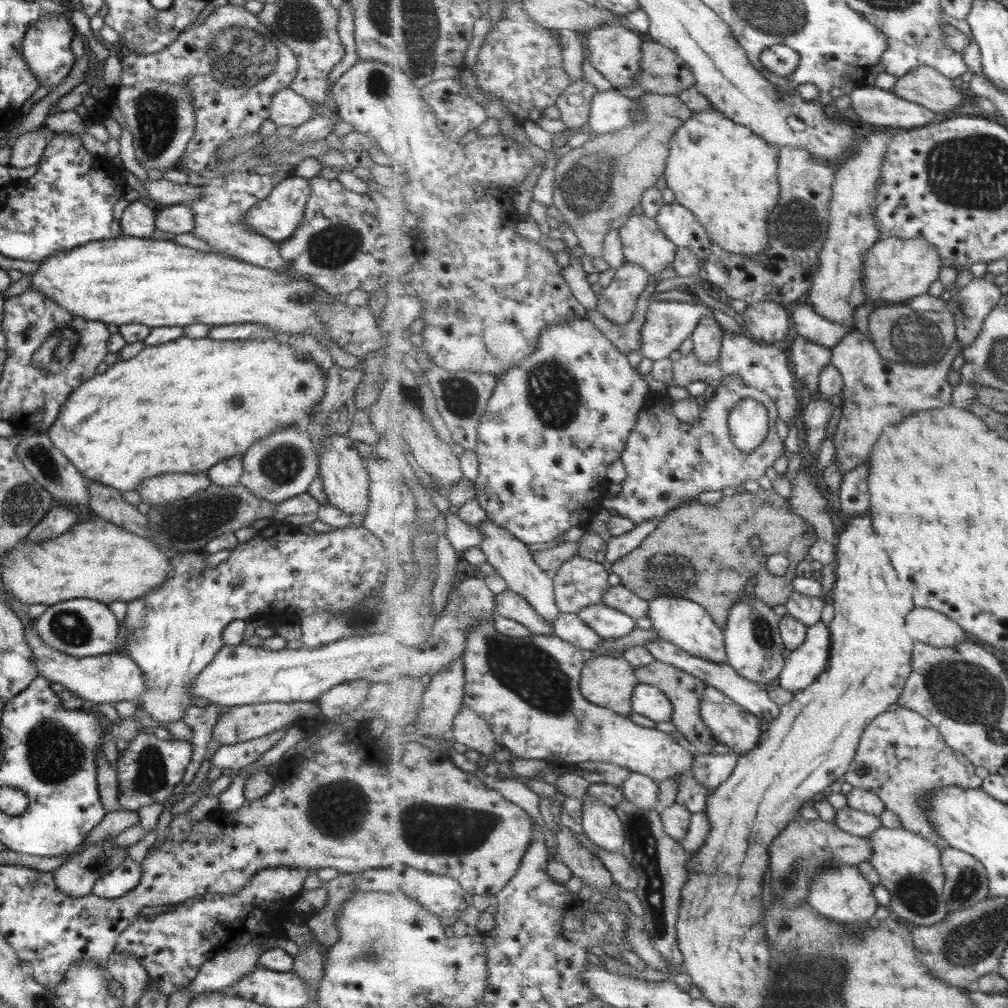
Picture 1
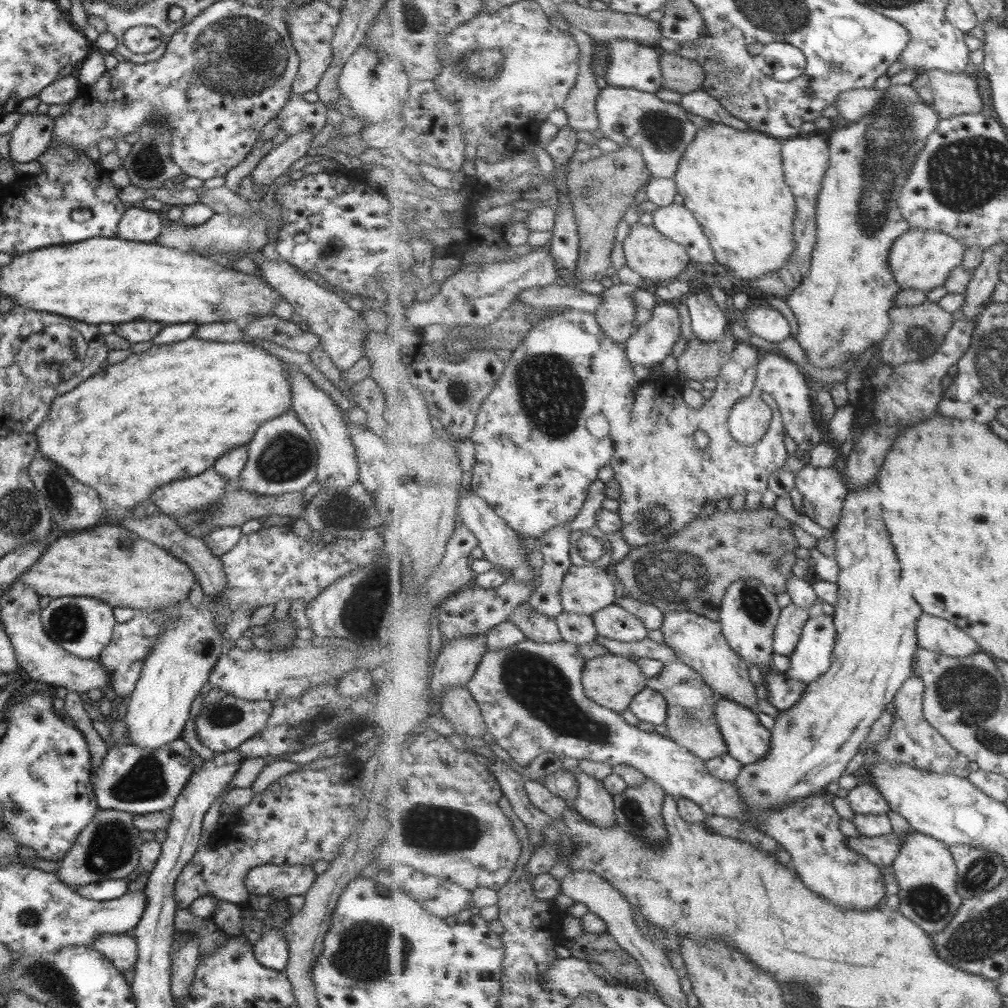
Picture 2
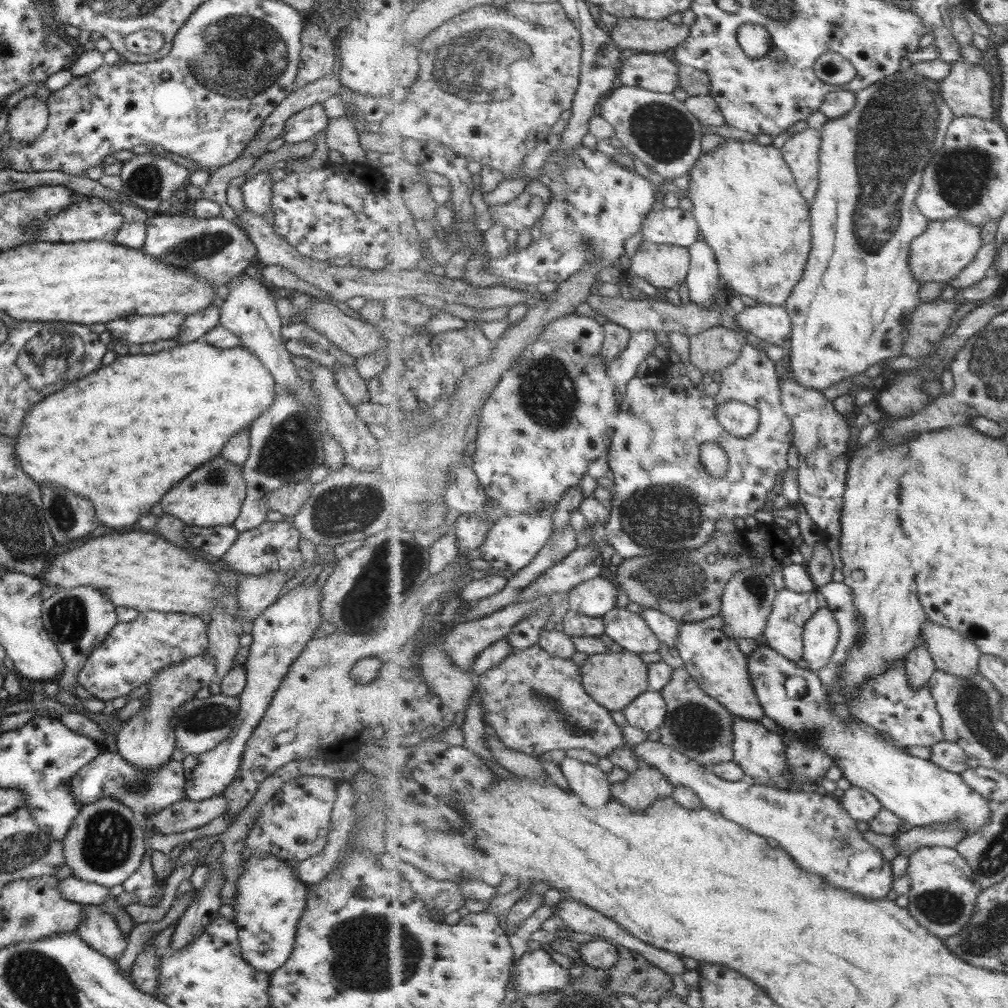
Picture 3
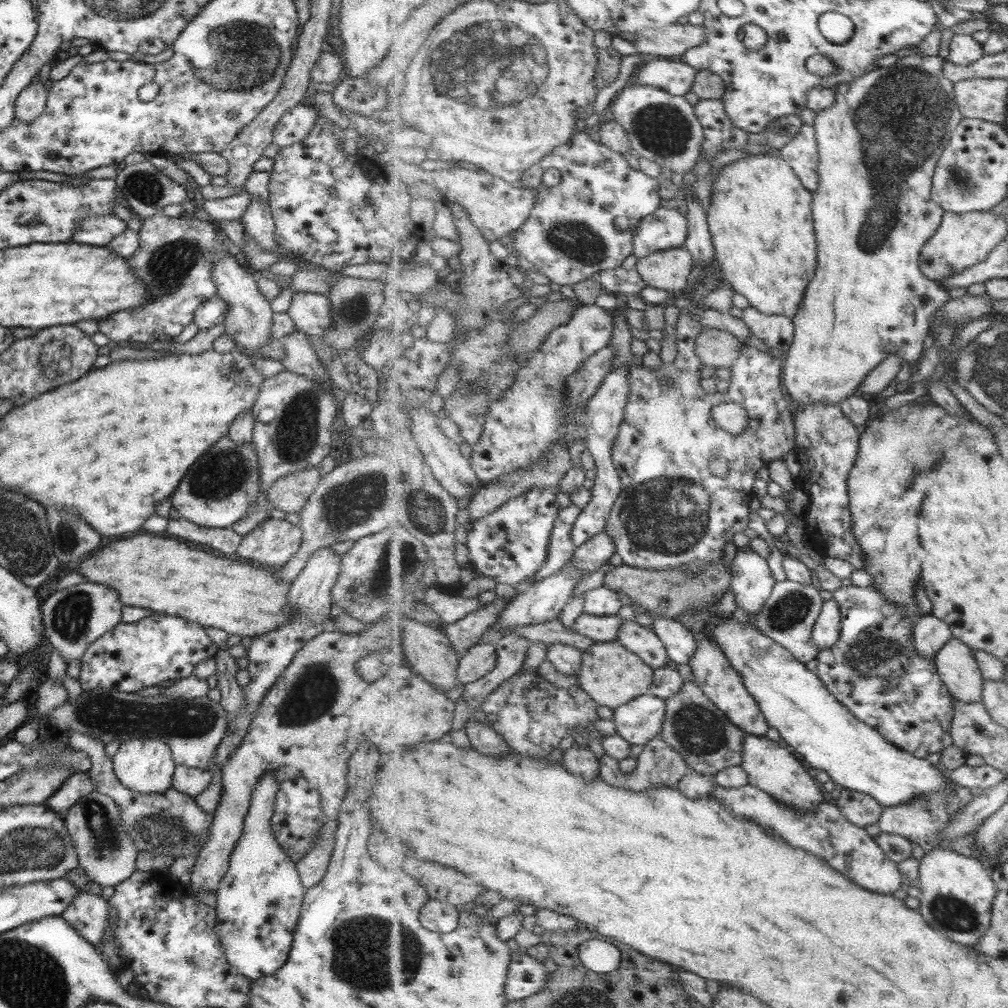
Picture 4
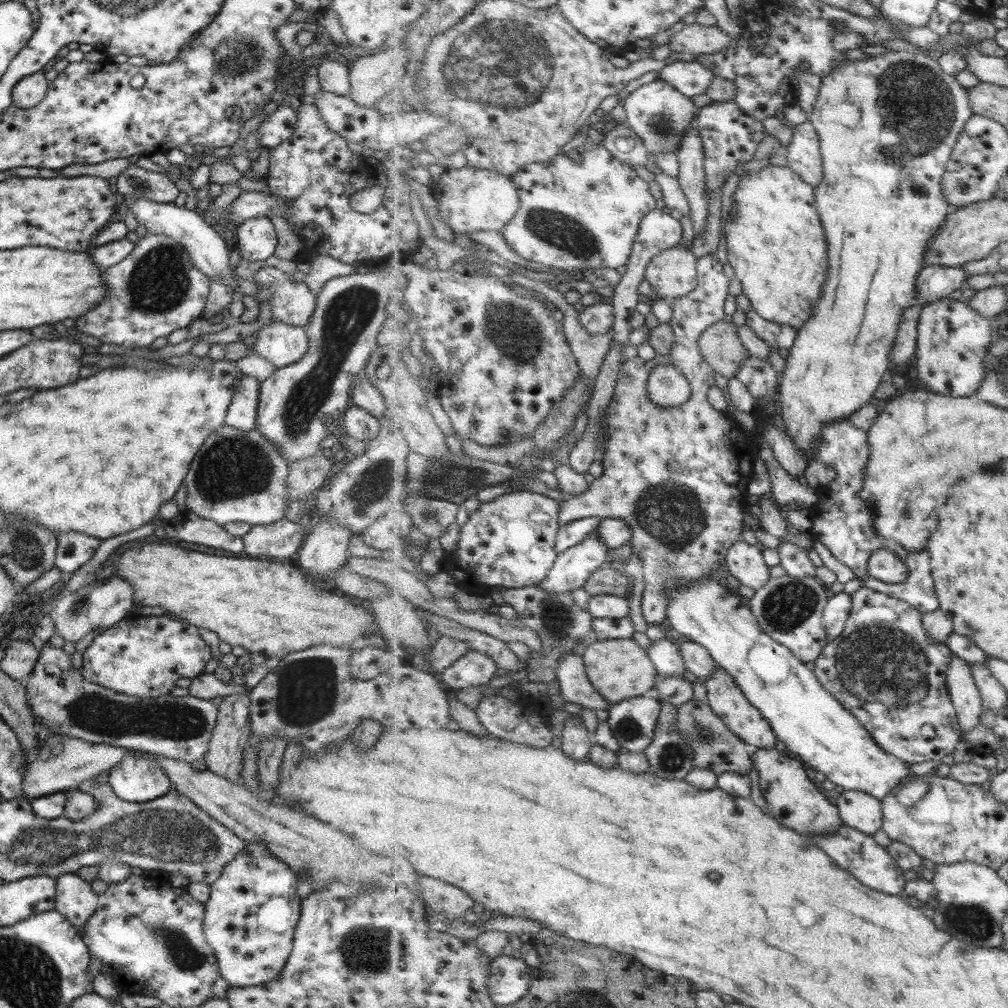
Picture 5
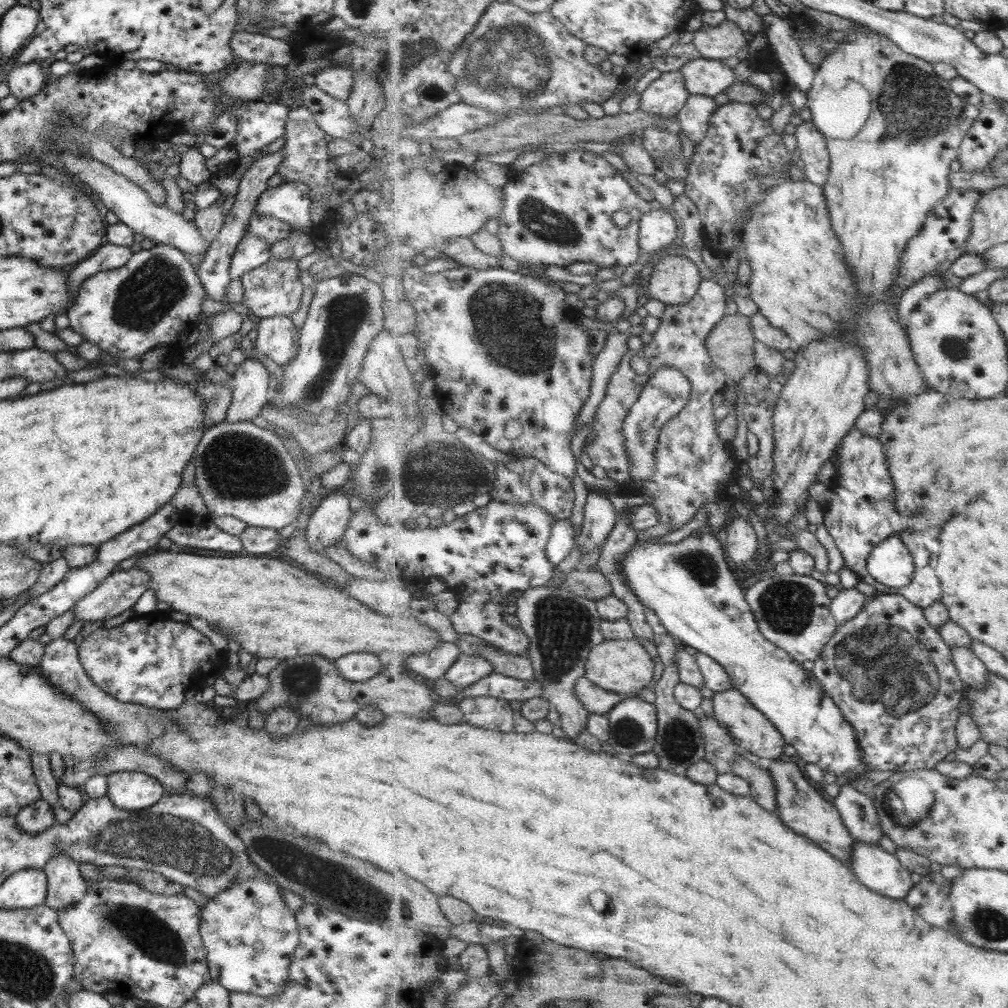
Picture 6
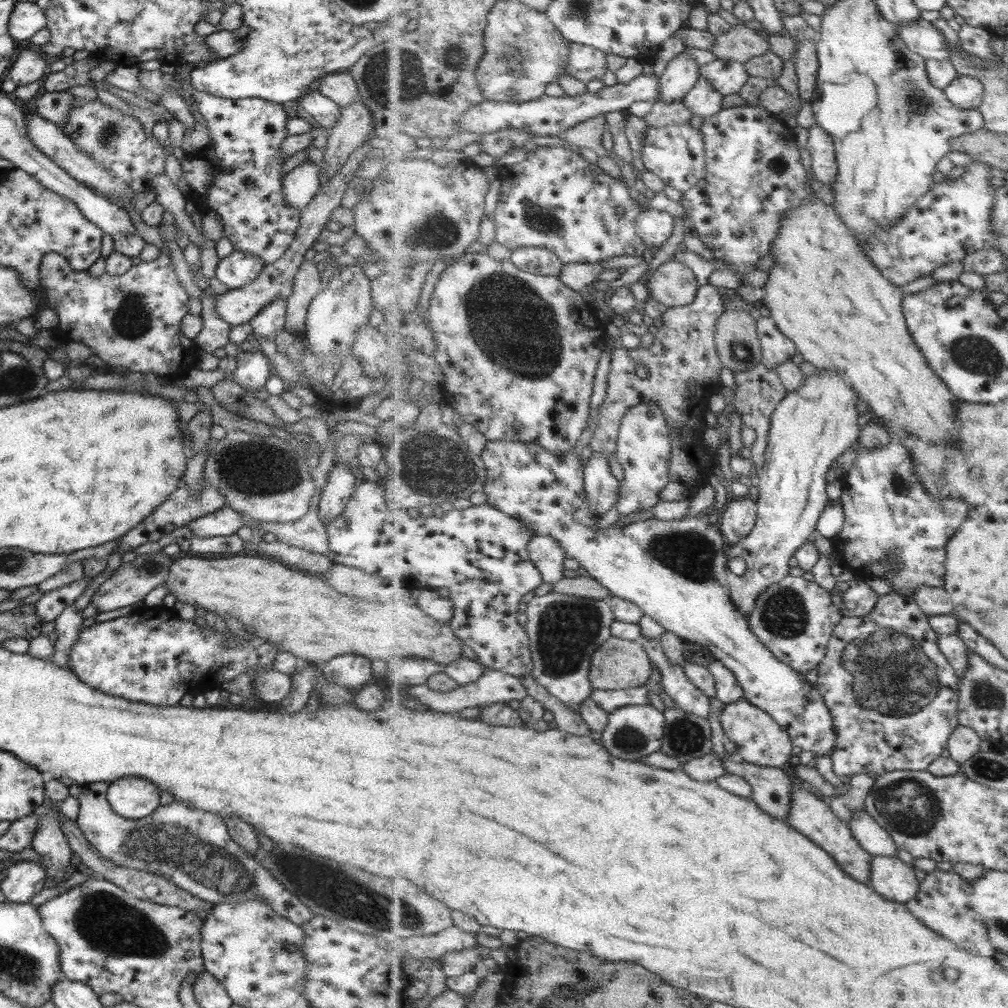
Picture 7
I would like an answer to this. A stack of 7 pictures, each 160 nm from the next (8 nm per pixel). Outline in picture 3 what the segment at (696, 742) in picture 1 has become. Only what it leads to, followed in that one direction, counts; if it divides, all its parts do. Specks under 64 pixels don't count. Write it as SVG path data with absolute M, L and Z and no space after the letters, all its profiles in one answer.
M683 666L675 668L669 684L660 692L668 703L669 717L659 728L659 740L675 750L684 751L689 758L700 762L703 766L721 764L734 760L734 715L727 710L716 698L703 689L699 682L689 674Z

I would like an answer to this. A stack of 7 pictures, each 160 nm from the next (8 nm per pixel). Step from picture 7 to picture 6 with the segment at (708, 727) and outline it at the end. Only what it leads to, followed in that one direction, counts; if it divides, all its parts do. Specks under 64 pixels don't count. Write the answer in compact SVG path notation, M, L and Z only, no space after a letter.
M669 632L663 635L656 634L653 641L662 664L664 665L664 669L661 678L654 687L656 695L654 703L658 708L660 728L658 729L656 745L652 751L660 756L660 767L662 769L685 775L691 765L706 758L706 746L702 735L699 715L694 711L683 708L675 698L674 690L675 687L681 683L681 679L676 661L678 651L677 644L675 644L675 638L669 635Z

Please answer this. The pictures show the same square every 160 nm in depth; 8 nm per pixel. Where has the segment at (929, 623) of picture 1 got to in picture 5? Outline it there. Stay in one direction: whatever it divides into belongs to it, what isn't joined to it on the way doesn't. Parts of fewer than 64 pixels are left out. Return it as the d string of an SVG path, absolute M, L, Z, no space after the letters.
M956 654L953 655L947 671L948 687L956 707L962 732L970 732L980 723L982 694L975 682L969 662Z

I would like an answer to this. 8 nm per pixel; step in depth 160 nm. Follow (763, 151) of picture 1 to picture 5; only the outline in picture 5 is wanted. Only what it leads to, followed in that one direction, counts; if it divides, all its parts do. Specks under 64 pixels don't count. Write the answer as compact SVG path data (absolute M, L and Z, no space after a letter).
M767 164L759 171L749 172L748 176L740 178L736 191L733 194L733 205L729 212L729 218L725 225L726 232L726 247L728 262L734 270L734 277L740 282L743 294L748 297L749 304L752 309L757 311L763 318L769 319L773 322L793 326L800 329L805 326L815 313L816 306L820 301L823 285L828 281L828 274L830 273L830 260L828 259L828 238L826 237L824 223L821 220L819 211L816 205L816 190L805 179L801 178L800 174L788 168L788 166L772 166Z

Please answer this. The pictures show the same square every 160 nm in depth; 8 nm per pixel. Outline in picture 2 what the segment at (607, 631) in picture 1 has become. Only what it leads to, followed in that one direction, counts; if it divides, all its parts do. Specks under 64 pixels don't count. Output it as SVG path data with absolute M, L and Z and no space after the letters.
M619 604L609 605L592 617L601 636L626 642L639 642L648 638L650 630L643 621Z

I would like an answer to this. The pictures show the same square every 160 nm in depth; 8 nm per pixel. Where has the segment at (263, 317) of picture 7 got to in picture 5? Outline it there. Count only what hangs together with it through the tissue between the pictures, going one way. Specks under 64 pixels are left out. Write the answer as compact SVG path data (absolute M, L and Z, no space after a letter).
M269 321L255 334L255 354L273 364L275 369L287 367L305 354L307 337L302 326Z

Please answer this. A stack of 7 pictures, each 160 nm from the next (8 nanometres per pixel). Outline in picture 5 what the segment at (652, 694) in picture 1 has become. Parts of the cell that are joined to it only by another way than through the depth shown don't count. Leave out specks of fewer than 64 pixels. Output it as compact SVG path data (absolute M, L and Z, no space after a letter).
M644 696L611 705L607 721L622 748L639 753L652 744L662 706L659 699Z

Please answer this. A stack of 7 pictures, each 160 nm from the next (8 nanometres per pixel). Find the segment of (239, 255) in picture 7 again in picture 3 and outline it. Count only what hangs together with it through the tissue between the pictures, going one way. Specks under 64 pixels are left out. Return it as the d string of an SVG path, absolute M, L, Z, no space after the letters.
M268 171L253 175L240 187L240 193L246 208L253 214L263 217L270 208L271 187L273 181Z

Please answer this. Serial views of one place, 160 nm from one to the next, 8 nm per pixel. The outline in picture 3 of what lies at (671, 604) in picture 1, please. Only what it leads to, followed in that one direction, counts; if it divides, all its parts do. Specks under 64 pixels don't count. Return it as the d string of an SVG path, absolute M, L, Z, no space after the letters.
M721 612L702 621L683 622L677 637L677 649L689 674L734 716L757 721L765 718L766 712L748 669L748 656L739 650L733 638L729 638Z

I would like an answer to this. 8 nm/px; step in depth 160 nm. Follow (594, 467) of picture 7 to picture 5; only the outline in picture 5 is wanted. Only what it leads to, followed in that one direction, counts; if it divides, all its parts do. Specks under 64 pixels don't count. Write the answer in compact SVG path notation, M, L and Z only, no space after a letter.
M599 531L587 535L579 544L559 554L549 576L539 587L553 594L570 593L590 579L591 574L608 562L608 546L601 540Z

